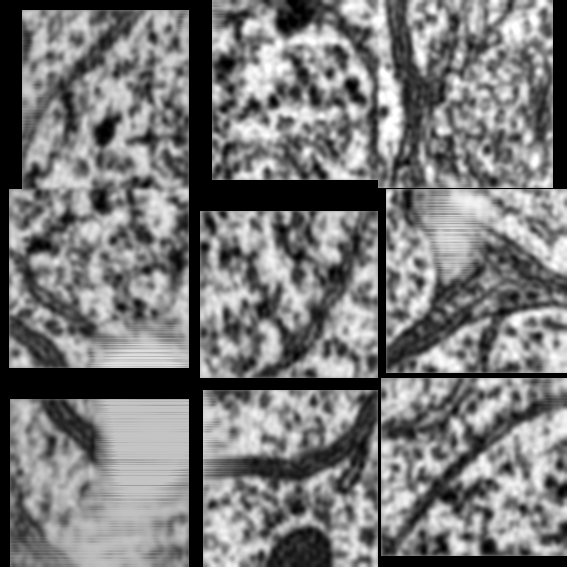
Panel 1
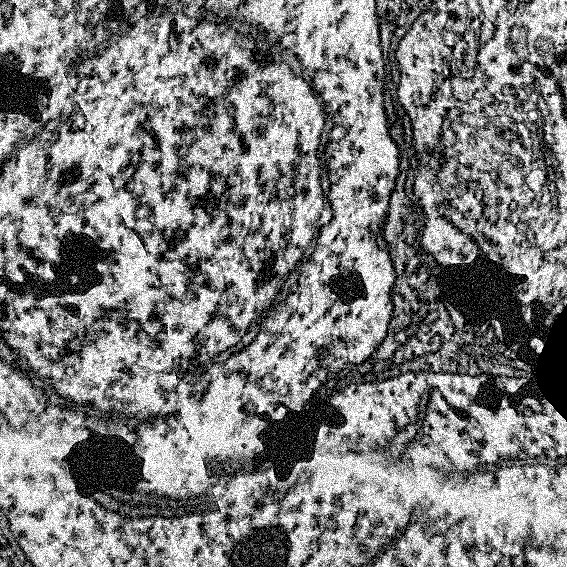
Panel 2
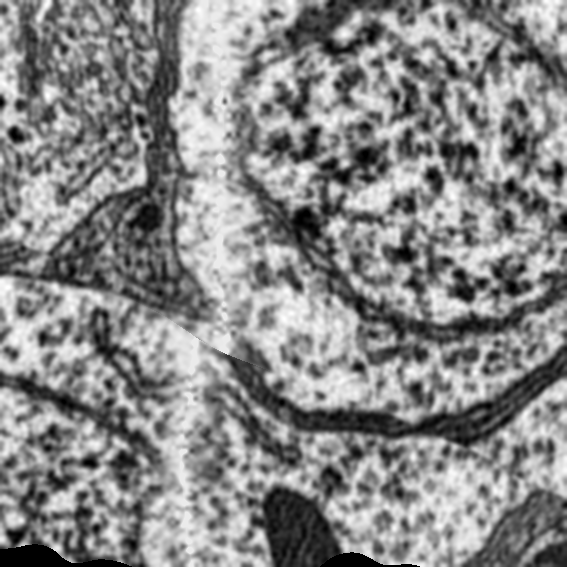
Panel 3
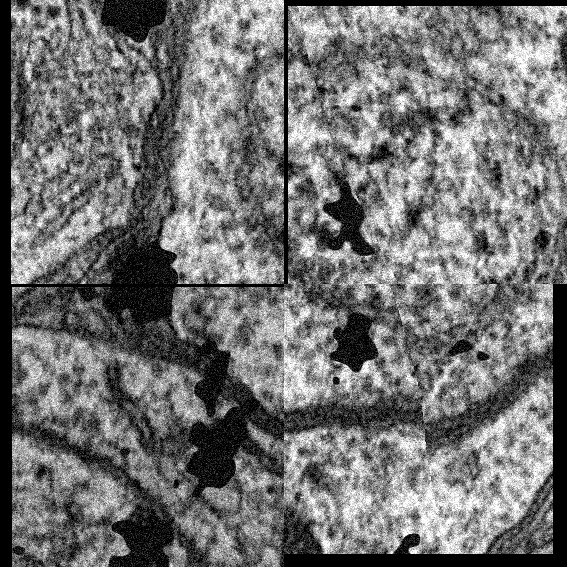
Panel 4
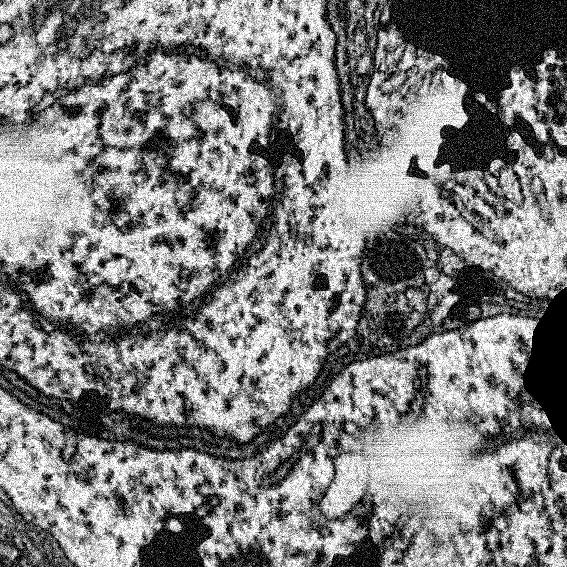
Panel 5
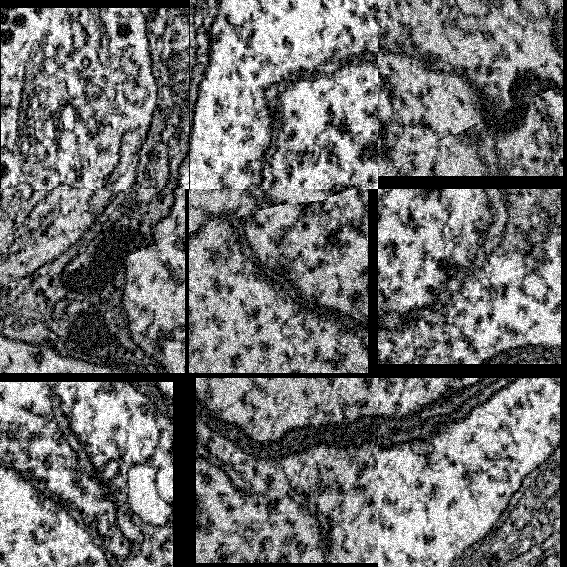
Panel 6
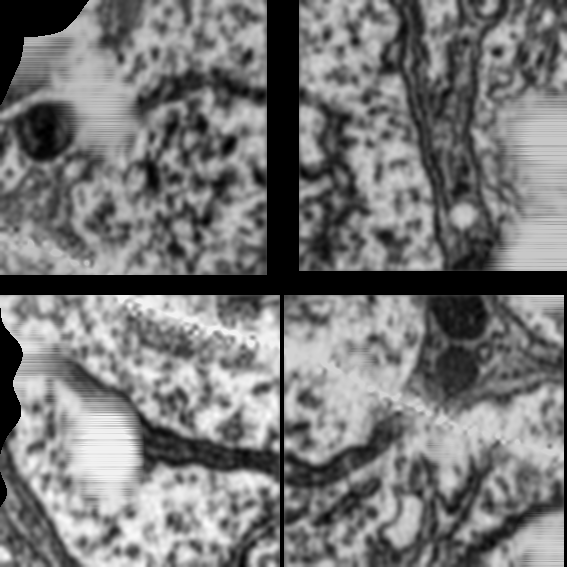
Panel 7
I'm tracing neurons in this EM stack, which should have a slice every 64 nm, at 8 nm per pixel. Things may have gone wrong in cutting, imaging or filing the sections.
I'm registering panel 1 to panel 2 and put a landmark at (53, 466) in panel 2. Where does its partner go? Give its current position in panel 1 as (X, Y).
(71, 435)

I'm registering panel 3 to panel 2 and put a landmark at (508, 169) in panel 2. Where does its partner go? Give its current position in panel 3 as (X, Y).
(69, 86)

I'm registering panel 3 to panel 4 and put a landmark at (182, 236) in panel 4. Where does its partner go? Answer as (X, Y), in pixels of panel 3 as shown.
(199, 199)

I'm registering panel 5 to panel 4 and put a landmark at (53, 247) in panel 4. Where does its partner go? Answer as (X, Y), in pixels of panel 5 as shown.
(476, 239)

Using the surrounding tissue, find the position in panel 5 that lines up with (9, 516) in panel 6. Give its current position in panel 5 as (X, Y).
(485, 511)

